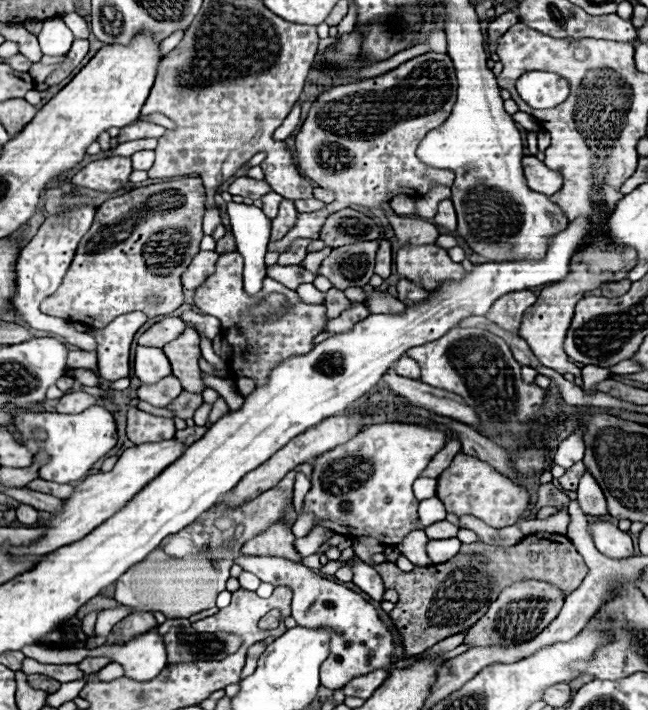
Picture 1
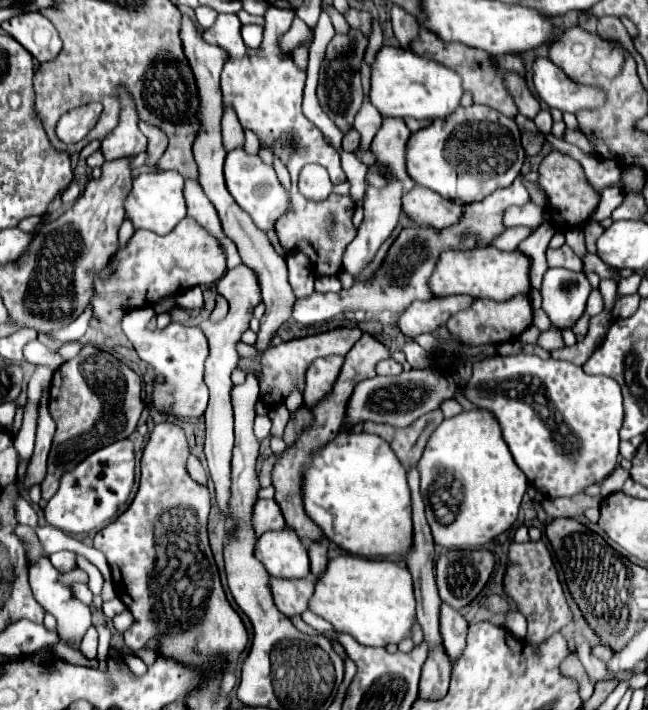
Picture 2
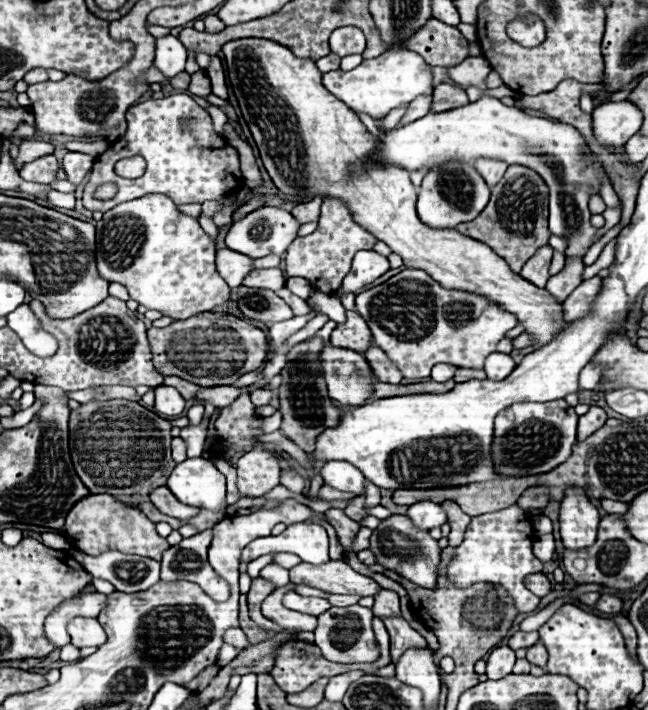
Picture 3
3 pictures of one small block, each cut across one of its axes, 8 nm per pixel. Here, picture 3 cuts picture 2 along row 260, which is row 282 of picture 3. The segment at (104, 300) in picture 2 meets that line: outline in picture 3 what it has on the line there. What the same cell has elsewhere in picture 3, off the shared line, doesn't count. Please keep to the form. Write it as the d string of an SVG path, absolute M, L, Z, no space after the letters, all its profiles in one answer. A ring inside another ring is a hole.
M146 194L122 202L108 210L102 220L96 222L96 264L98 274L108 282L124 284L130 298L150 310L158 310L174 320L184 320L200 312L210 312L214 306L226 304L230 298L230 286L220 278L216 264L216 246L204 234L196 218L190 218L178 210L178 206L166 194Z

